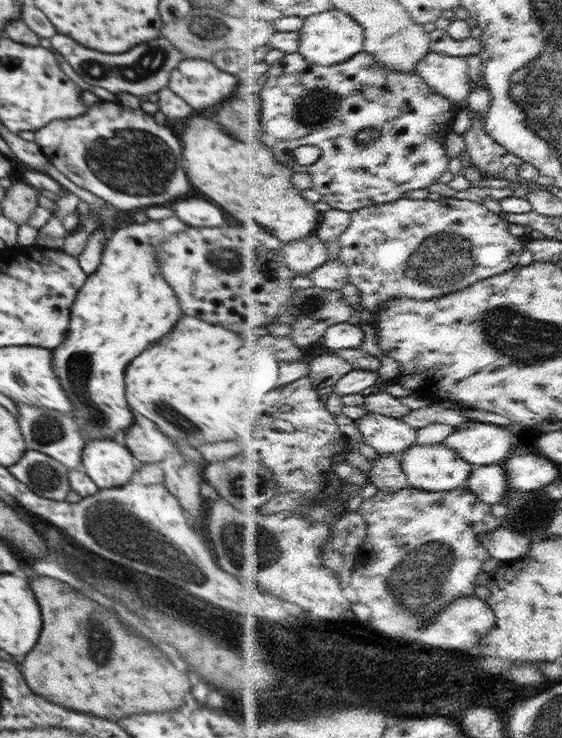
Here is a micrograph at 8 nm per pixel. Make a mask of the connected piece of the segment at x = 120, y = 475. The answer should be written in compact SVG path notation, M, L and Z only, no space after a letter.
M112 438L88 440L82 451L81 469L98 488L124 486L139 465L131 452Z

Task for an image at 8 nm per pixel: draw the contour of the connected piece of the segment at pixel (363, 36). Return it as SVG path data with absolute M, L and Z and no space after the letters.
M334 8L309 16L300 31L302 37L300 54L304 54L304 58L314 64L320 64L320 66L344 64L344 62L356 58L356 54L366 51L367 33L364 26L349 12L342 9Z

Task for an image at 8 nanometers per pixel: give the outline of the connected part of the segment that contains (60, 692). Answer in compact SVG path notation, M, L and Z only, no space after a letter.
M34 578L30 582L32 592L42 610L42 634L32 652L18 662L21 673L30 690L58 706L78 708L78 712L86 712L98 718L132 717L141 712L170 712L185 704L184 696L193 686L188 674L180 672L166 654L162 654L156 646L146 640L128 634L118 622L112 610L96 604L94 600L72 592L72 588L64 582L52 578Z

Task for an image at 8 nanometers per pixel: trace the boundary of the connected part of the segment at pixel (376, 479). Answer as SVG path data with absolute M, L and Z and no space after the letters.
M380 455L373 462L373 468L369 472L370 482L378 486L379 490L396 492L411 486L408 475L403 468L402 459L394 455Z

